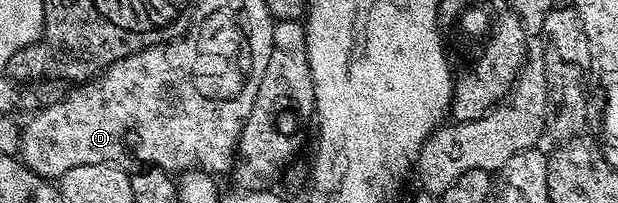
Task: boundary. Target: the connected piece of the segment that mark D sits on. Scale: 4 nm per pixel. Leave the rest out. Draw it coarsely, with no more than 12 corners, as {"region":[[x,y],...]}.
{"region":[[206,37],[114,61],[22,127],[48,181],[133,159],[228,171],[248,95]]}

